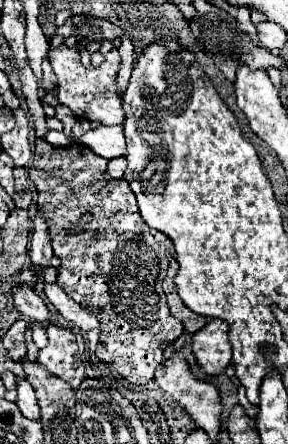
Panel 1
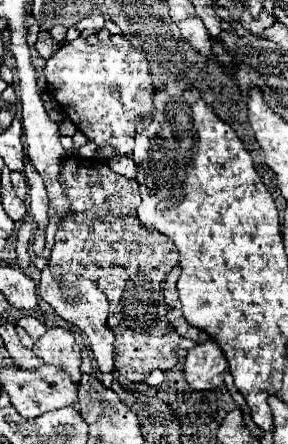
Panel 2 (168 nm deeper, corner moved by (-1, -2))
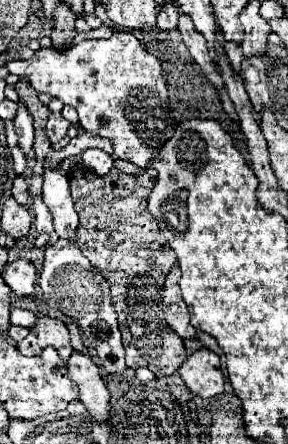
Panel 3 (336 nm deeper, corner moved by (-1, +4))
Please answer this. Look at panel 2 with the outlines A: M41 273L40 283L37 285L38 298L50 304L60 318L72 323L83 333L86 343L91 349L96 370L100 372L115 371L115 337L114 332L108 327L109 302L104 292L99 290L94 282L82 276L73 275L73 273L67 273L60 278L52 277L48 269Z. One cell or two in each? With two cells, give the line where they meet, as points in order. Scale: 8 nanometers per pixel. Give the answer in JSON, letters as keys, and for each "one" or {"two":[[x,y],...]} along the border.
{"A":"one"}

